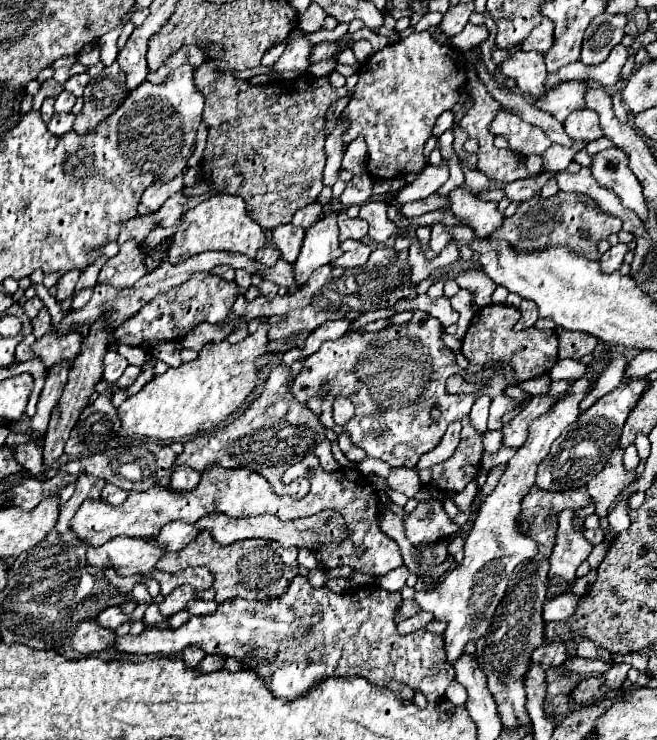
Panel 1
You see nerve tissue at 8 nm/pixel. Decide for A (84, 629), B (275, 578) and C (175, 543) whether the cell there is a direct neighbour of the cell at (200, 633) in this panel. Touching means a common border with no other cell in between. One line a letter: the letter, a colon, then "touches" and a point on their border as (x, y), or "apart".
A: touches (113, 643)
B: touches (262, 598)
C: apart

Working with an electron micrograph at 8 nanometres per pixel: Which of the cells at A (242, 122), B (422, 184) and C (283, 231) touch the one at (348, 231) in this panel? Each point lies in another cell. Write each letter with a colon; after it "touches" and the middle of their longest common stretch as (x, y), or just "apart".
A: apart
B: apart
C: apart

